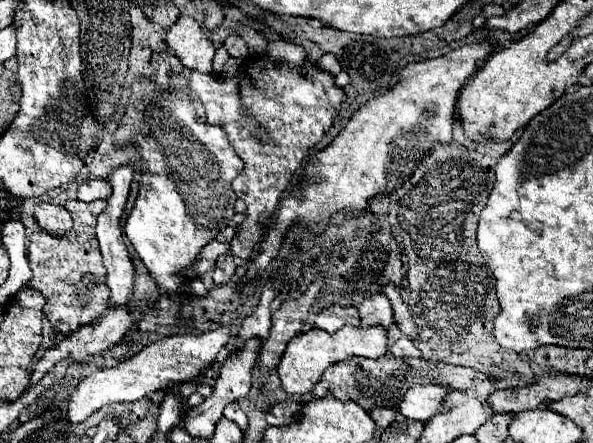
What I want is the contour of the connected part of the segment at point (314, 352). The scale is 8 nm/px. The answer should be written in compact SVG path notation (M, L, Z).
M345 324L345 328L329 334L323 332L319 328L313 328L309 332L297 334L289 344L287 350L277 366L279 370L279 378L281 378L281 386L283 390L287 390L289 394L305 394L309 392L321 378L323 370L335 362L341 362L349 356L365 356L365 358L377 358L387 354L387 330L381 326L373 326L373 328L359 328L359 326L351 326Z

